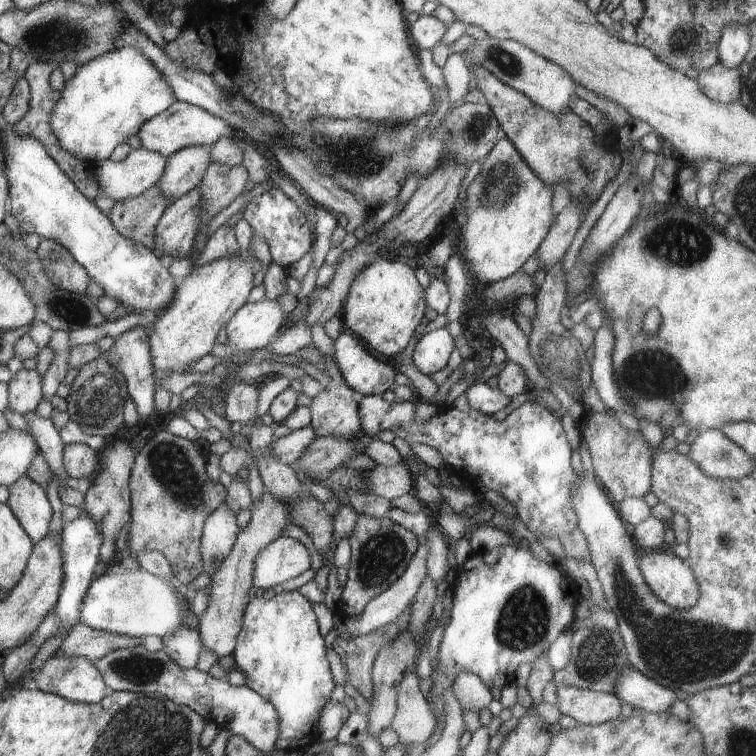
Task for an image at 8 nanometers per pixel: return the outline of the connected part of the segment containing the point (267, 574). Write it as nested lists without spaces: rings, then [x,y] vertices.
[[[280,536],[264,547],[255,560],[254,583],[264,591],[310,568],[310,551],[300,541]]]

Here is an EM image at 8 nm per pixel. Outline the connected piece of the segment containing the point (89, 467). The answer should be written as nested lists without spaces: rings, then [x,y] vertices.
[[[82,443],[63,447],[63,463],[72,478],[88,478],[91,481],[101,467],[98,452]]]

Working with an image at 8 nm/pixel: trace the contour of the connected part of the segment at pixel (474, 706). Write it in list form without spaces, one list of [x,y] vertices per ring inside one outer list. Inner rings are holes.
[[[460,671],[451,689],[464,712],[478,712],[494,701],[482,679],[471,672]]]

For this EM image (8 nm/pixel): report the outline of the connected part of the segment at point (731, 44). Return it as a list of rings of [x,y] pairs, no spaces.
[[[749,25],[727,26],[719,40],[718,62],[730,69],[736,69],[745,59],[748,50],[750,50]]]

